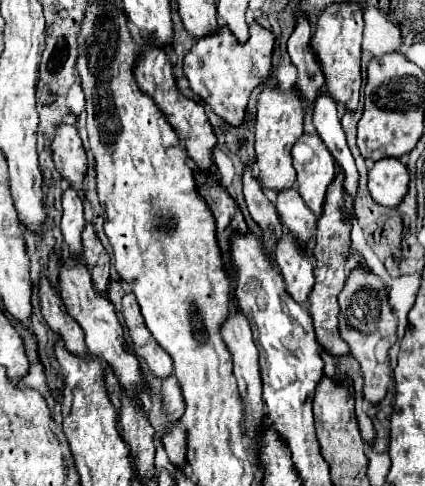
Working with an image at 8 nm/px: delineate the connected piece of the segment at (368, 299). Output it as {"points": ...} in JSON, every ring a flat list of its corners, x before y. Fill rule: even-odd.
{"points":[[355,267,351,271,345,289,339,293,339,305,341,305,339,333,345,339,345,343,349,345,351,355,347,355,347,357,333,357,333,355,323,353,325,375,333,377,333,379,349,377,353,381,353,391,355,391,355,401,357,401,355,411,357,411,359,429,361,429,363,439,371,445,375,441,375,427,373,427,373,421,363,411,363,393,365,393,365,401,369,401,371,405,377,405,379,401,383,401,383,397,387,393,387,383,391,379,391,367,389,367,389,363,379,363,377,361,375,345,381,339,387,339,391,343,395,341,397,319,395,319,395,315,393,315,393,311,389,307,385,285,381,283,381,279,377,275,373,275,365,267],[359,365,361,365,361,373,363,373,363,379,365,379,365,387,363,387,363,379,361,379,361,373,359,373]]}

